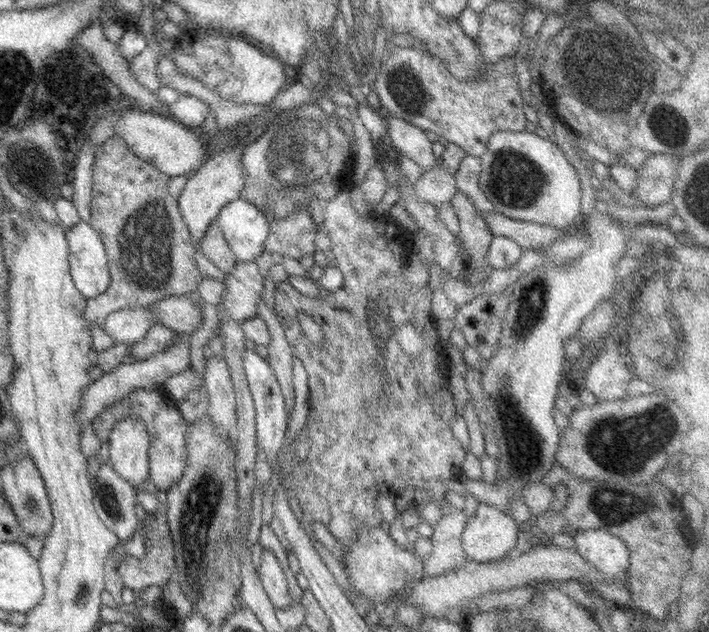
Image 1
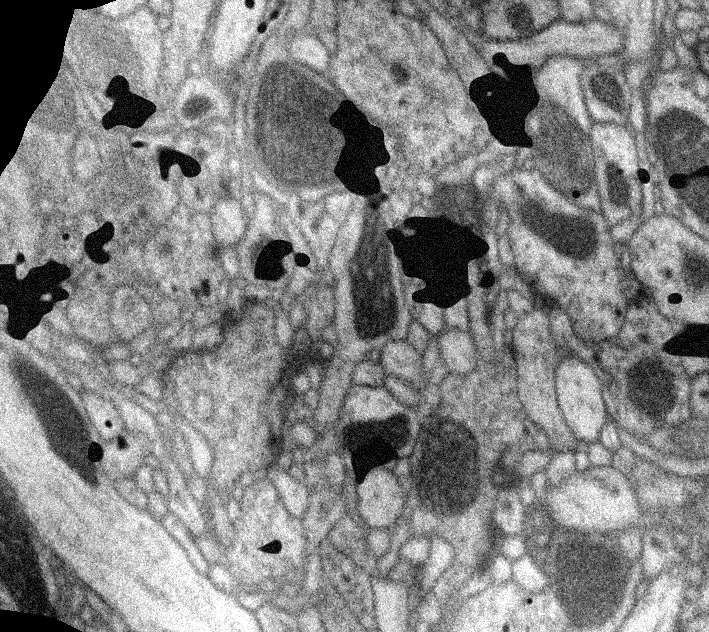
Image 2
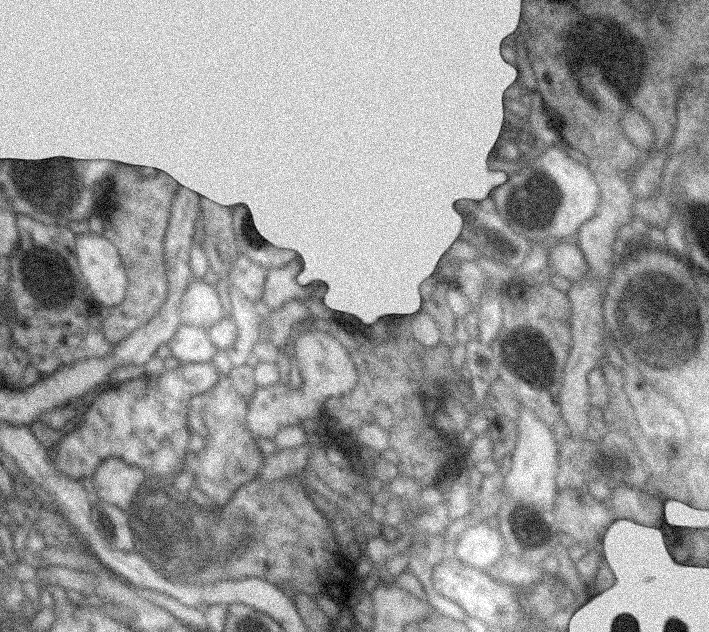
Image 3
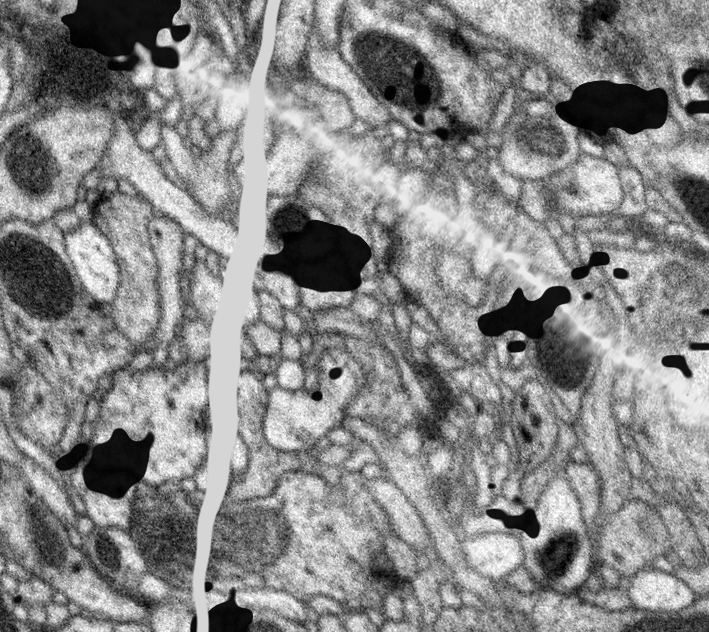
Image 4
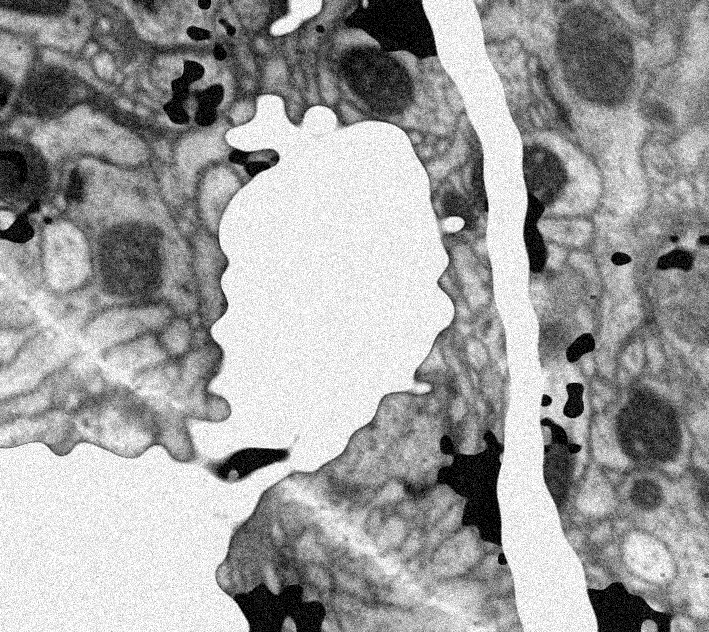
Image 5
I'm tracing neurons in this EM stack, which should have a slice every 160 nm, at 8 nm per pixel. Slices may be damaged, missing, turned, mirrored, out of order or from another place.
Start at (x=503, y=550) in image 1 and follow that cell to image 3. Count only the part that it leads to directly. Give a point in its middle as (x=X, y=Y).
(x=479, y=546)

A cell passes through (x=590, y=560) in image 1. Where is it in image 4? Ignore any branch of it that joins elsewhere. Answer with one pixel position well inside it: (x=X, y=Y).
(x=652, y=590)

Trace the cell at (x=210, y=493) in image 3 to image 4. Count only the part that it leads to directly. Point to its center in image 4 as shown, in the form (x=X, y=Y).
(x=264, y=467)

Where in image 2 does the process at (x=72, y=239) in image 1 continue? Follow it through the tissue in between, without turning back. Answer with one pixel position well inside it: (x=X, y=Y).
(x=580, y=393)

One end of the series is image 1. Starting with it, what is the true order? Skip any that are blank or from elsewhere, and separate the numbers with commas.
1, 5, 3, 4, 2

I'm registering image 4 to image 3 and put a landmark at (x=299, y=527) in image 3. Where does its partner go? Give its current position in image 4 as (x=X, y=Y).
(x=317, y=529)

